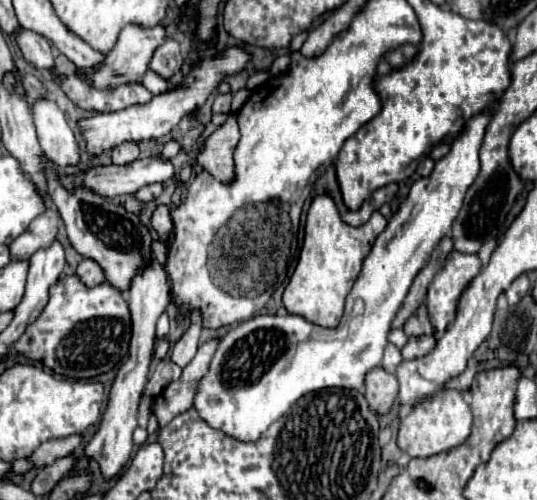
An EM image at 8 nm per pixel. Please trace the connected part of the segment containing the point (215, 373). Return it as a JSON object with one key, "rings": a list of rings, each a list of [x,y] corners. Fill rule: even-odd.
{"rings":[[[490,112],[470,118],[454,140],[452,150],[436,162],[434,172],[412,184],[408,198],[366,256],[336,328],[322,328],[296,314],[260,314],[222,338],[210,372],[200,380],[194,398],[194,406],[212,428],[238,440],[254,442],[304,394],[334,386],[354,390],[364,386],[364,376],[382,362],[390,324],[408,296],[416,274],[424,268],[436,244],[450,232],[450,224],[462,208],[466,188],[478,176],[478,150],[488,122]]]}

